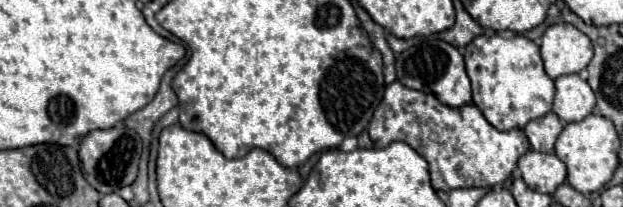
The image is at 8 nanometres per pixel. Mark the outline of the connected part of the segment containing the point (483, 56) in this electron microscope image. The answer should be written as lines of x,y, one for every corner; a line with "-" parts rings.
521,34
477,36
465,48
465,66
473,84
473,102
497,130
525,128
533,118
551,112
555,86
545,74
539,46

